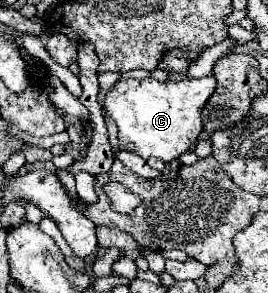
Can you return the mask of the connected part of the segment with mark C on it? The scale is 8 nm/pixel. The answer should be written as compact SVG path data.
M206 75L200 79L182 79L178 83L174 81L156 81L156 79L122 79L114 85L114 89L106 95L104 107L106 111L112 115L112 119L118 125L118 141L120 141L120 149L124 147L132 147L142 159L148 157L156 157L162 159L164 163L178 159L182 153L186 153L190 149L190 145L198 143L202 129L202 109L206 105L206 101L210 99L210 95L216 89L216 77L214 75Z

